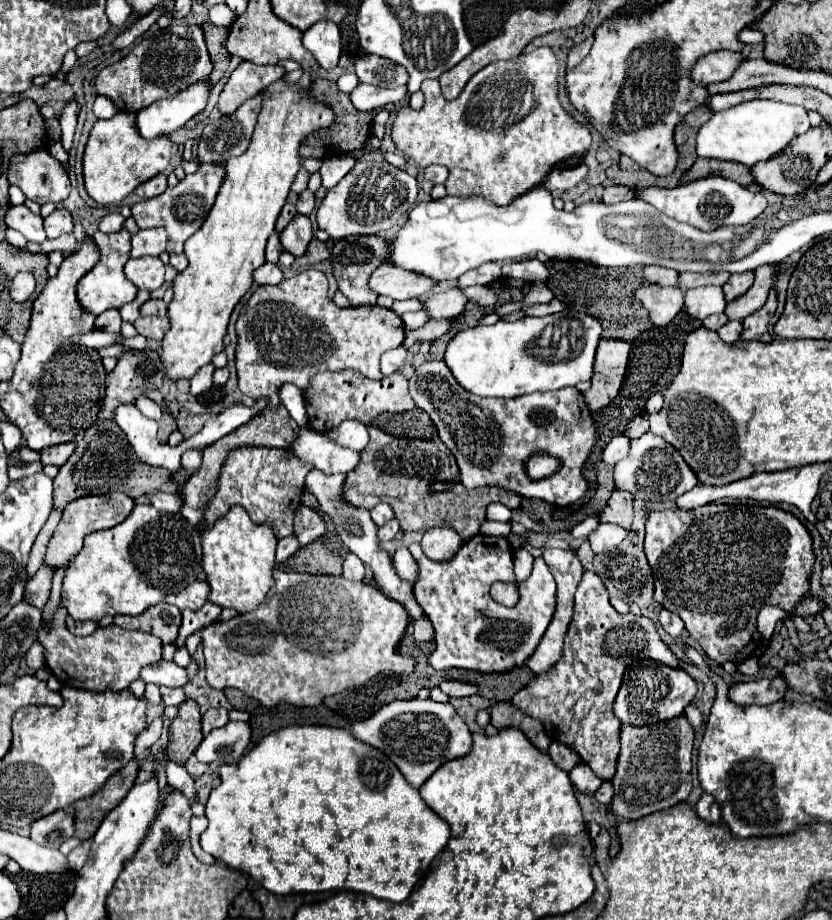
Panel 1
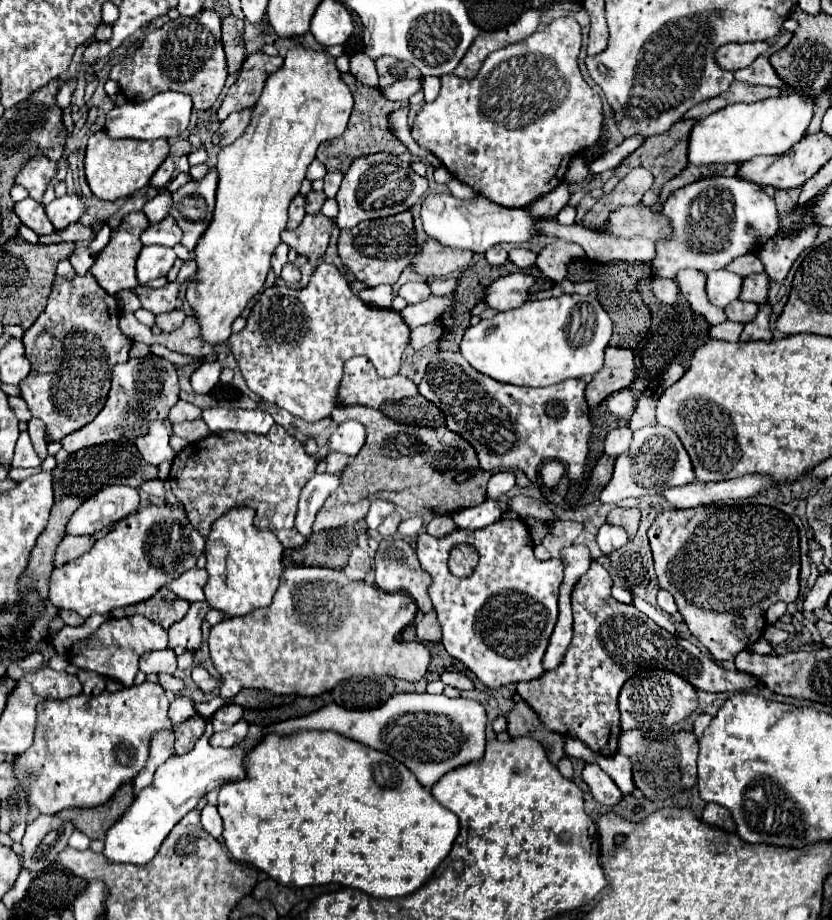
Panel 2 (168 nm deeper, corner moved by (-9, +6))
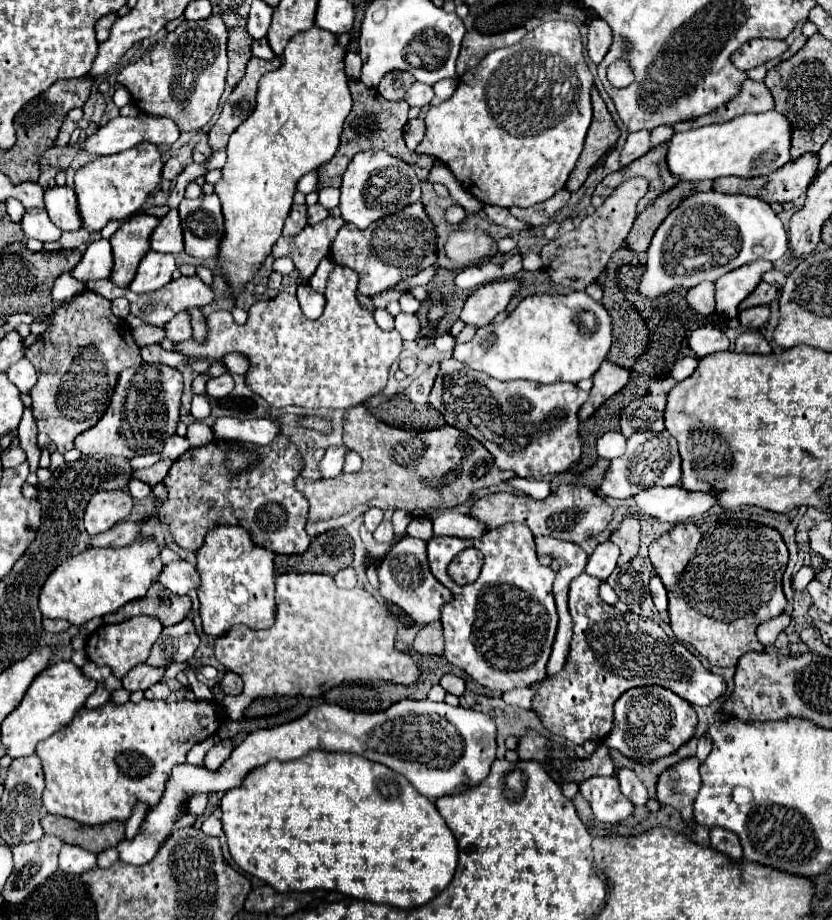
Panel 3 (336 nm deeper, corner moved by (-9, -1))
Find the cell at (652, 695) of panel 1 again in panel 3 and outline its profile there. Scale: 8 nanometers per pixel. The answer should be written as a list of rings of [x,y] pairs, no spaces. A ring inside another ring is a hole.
[[[648,685],[648,687],[634,687],[628,689],[614,705],[614,727],[610,735],[606,737],[606,745],[610,749],[616,749],[634,761],[654,761],[658,757],[664,757],[672,751],[676,751],[682,743],[686,743],[694,731],[696,731],[696,711],[694,707],[672,693],[666,687],[660,685]]]

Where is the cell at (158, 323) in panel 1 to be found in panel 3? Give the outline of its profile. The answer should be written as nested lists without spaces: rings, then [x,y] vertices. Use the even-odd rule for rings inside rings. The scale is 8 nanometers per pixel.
[[[186,311],[178,313],[172,317],[172,321],[168,321],[164,325],[164,331],[166,331],[166,337],[174,343],[178,341],[186,341],[192,337],[192,327],[190,327],[190,315]]]

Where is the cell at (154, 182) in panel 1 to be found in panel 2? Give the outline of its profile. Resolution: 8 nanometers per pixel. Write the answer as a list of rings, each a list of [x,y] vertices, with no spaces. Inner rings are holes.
[[[168,156],[164,162],[162,162],[162,166],[156,170],[156,174],[152,176],[152,180],[150,180],[150,186],[154,186],[154,188],[164,188],[170,180],[172,180],[172,174],[174,174],[174,160],[172,160],[172,156]]]

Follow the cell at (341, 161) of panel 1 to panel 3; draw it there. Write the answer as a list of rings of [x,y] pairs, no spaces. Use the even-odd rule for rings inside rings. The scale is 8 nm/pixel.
[[[322,189],[318,191],[320,195],[320,205],[326,207],[326,209],[334,209],[338,205],[338,199],[340,199],[340,191],[338,189]]]

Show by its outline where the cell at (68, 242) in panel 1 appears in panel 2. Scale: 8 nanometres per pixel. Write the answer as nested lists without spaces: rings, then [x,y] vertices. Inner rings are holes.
[[[74,222],[66,226],[64,230],[56,230],[50,236],[40,236],[42,244],[58,244],[58,242],[90,242],[94,238],[94,232],[90,226],[84,226],[82,222]]]

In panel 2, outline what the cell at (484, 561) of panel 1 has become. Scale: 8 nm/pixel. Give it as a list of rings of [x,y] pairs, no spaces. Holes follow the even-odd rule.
[[[498,520],[480,530],[452,530],[442,538],[420,534],[416,552],[422,568],[432,576],[430,598],[442,626],[442,644],[446,652],[470,668],[478,680],[488,688],[500,688],[510,682],[534,680],[544,674],[542,656],[546,652],[550,634],[558,616],[558,586],[564,578],[564,566],[560,560],[538,560],[534,556],[534,542],[522,520]],[[468,542],[480,552],[480,566],[468,578],[456,578],[448,570],[448,554],[452,546]]]

